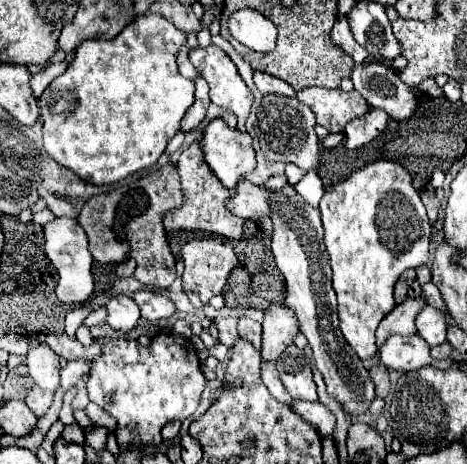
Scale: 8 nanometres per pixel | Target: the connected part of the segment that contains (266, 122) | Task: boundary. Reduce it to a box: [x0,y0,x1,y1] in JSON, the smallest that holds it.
[256,95,320,171]

